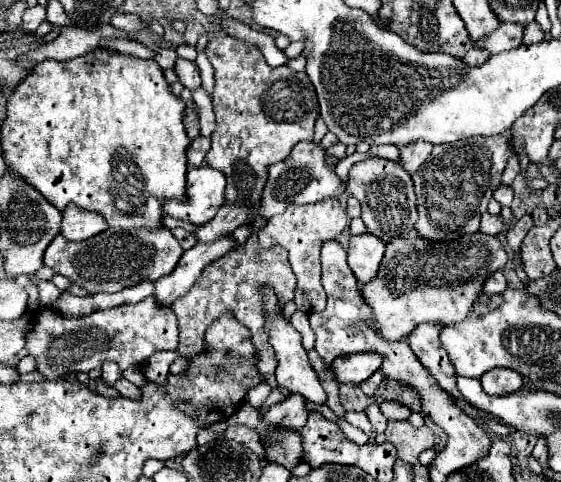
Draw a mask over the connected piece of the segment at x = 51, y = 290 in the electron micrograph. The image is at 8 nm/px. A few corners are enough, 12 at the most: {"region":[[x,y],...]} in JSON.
{"region":[[32,280],[40,290],[40,306],[52,306],[62,292],[52,282]]}

